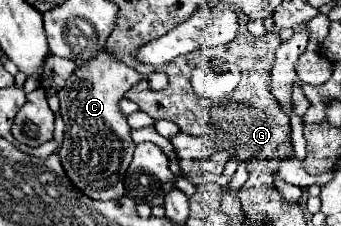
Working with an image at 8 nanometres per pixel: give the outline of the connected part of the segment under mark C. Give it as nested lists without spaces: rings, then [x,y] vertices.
[[[102,50],[98,58],[90,60],[84,68],[78,68],[58,94],[66,124],[58,156],[72,184],[88,198],[116,200],[124,194],[124,174],[132,160],[134,142],[130,138],[130,126],[120,114],[118,102],[142,78],[142,74]]]

